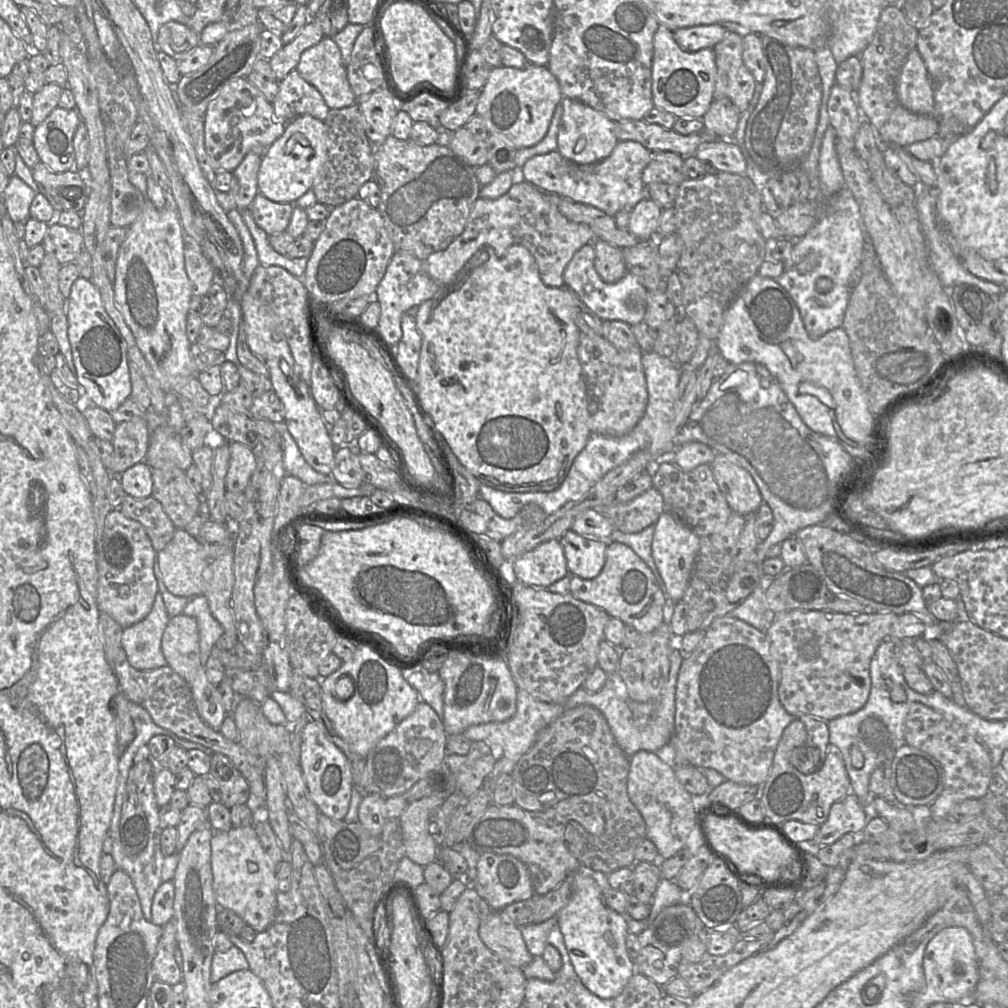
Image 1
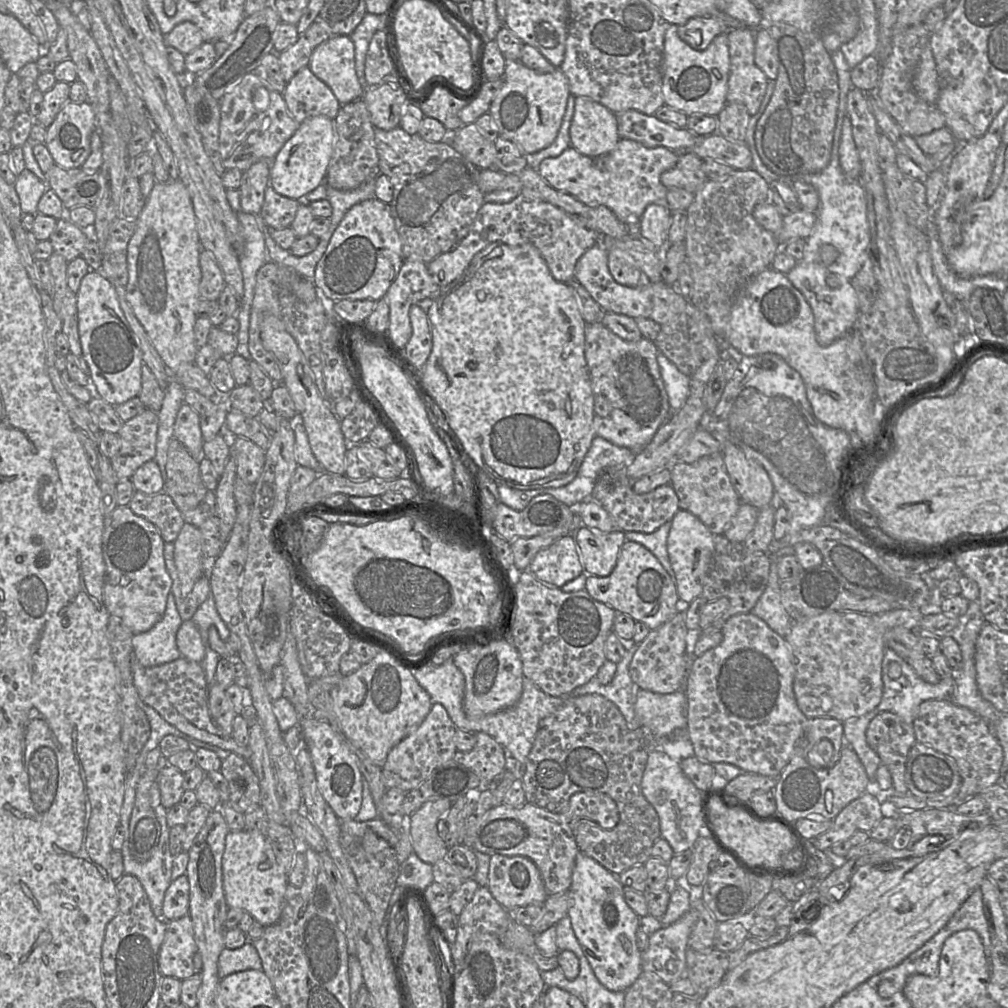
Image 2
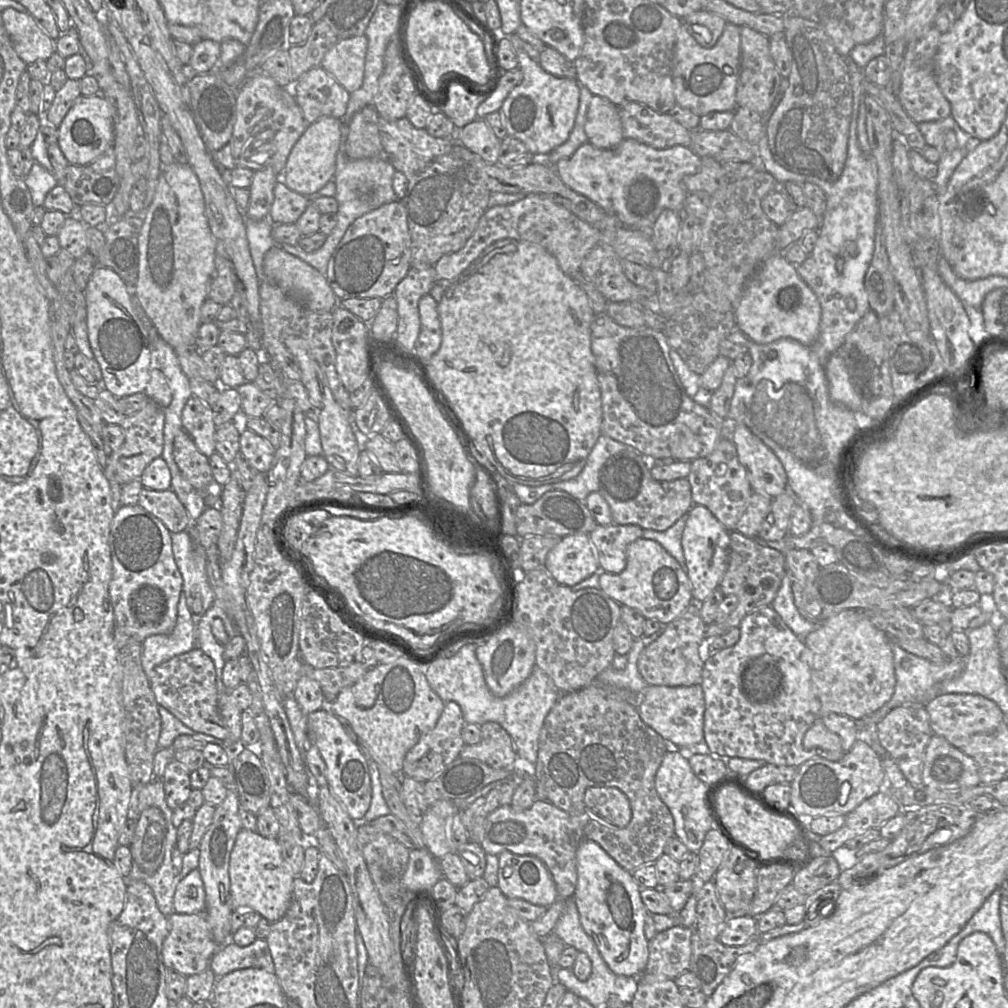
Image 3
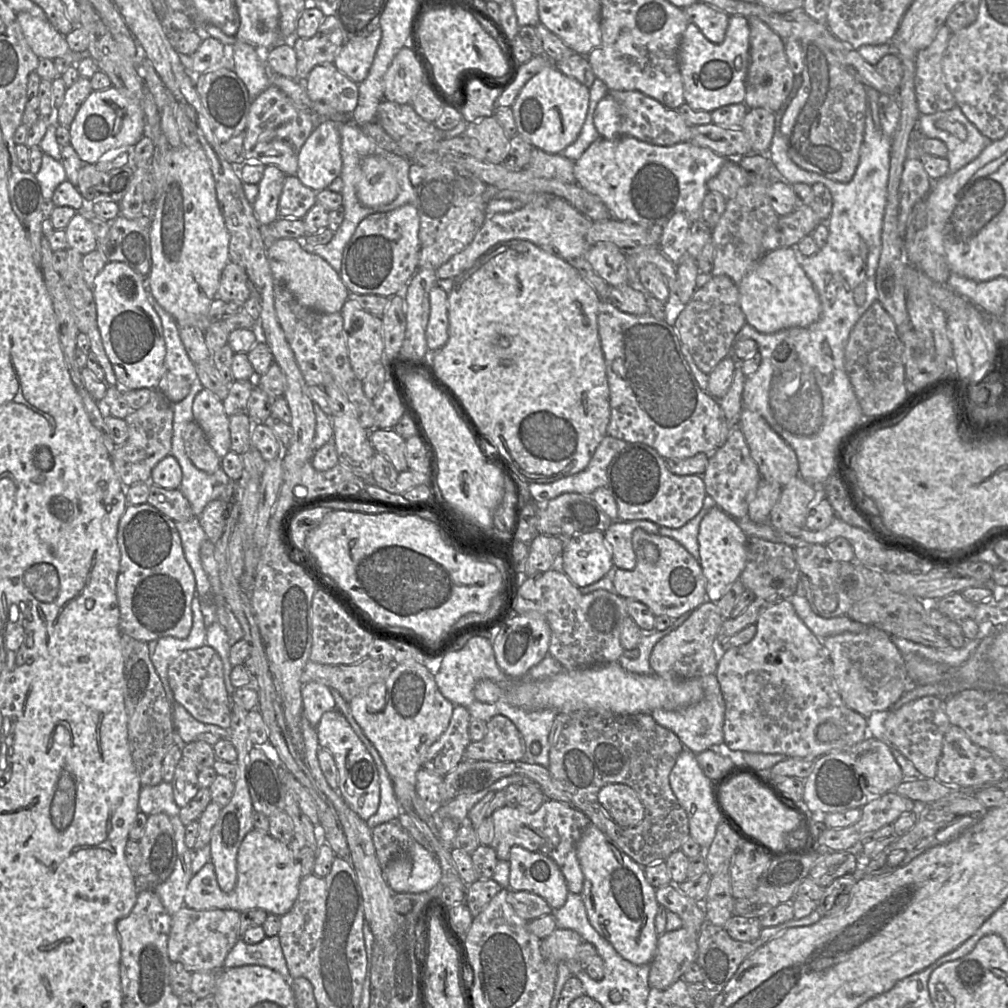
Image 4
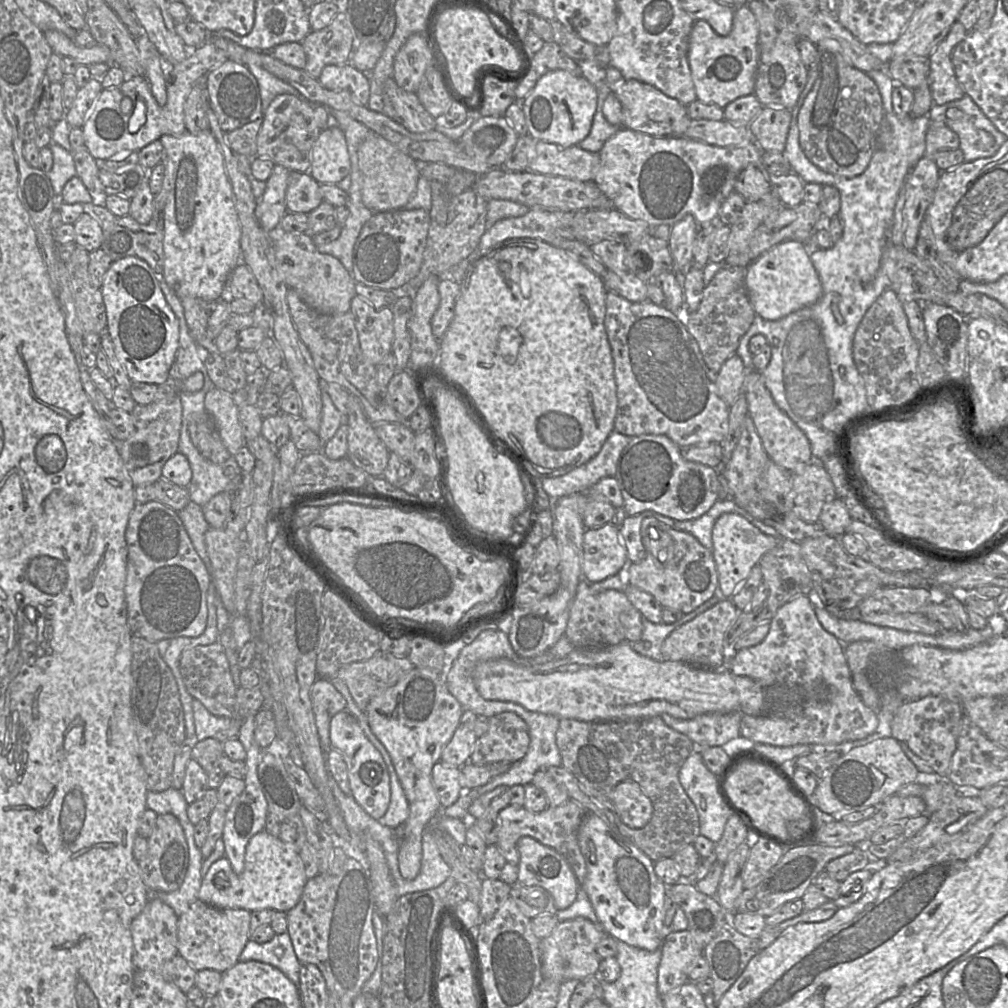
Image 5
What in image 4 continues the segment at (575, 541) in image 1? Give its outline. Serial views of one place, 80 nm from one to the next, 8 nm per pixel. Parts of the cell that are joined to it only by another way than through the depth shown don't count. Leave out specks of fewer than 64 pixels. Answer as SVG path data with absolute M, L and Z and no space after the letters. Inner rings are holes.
M615 520L604 531L604 538L611 548L613 567L630 570L636 565L636 555L632 546L632 535L636 529L648 534L655 533L660 526L647 520Z

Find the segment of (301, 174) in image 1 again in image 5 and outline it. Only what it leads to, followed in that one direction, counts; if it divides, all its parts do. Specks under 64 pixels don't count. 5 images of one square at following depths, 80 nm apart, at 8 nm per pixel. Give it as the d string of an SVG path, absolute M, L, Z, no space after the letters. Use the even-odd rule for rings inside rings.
M332 125L323 129L315 141L310 155L310 174L320 185L336 184L351 172L344 132Z

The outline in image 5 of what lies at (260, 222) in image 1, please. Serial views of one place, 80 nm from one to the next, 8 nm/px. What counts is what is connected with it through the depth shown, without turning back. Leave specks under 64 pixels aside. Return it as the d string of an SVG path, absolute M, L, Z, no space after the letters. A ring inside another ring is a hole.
M290 171L286 190L288 212L309 214L322 202L321 185L308 172Z

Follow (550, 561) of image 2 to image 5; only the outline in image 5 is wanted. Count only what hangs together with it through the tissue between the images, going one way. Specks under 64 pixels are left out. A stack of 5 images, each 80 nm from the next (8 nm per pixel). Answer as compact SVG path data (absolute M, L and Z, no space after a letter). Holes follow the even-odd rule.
M606 524L586 530L581 562L584 581L600 582L617 575L627 561L627 551L619 533L619 526Z

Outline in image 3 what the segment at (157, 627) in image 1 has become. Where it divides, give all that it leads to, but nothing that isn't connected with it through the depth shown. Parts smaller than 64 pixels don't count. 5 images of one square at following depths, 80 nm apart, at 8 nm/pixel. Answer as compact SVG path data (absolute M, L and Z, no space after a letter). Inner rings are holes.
M181 594L177 608L177 621L172 632L151 635L142 641L143 669L146 674L151 675L151 671L156 666L187 653L196 646L196 623L186 604L185 595Z

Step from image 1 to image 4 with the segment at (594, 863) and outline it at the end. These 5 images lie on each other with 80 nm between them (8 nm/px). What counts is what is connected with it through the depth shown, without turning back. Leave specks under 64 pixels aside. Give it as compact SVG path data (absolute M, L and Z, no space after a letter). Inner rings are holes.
M580 709L573 712L568 712L568 713L557 713L555 716L551 731L548 736L548 741L549 741L549 764L547 769L549 770L550 774L563 785L564 790L569 794L568 804L570 804L572 807L583 812L587 816L590 824L600 829L605 834L605 836L608 838L608 840L613 846L615 846L623 854L629 856L636 863L645 867L653 863L665 861L665 859L671 853L680 849L682 843L687 838L690 838L687 813L679 805L677 798L675 797L669 784L669 774L673 766L675 765L678 755L684 750L684 746L675 733L659 725L652 718L650 713L620 715L620 714L613 714L611 712L606 711L605 709ZM614 783L626 784L630 786L632 789L634 789L636 793L638 794L638 797L644 807L644 818L637 826L632 828L620 827L615 822L613 822L610 818L608 818L607 815L598 808L596 798L598 796L599 790L602 787L606 786L607 784L614 784Z

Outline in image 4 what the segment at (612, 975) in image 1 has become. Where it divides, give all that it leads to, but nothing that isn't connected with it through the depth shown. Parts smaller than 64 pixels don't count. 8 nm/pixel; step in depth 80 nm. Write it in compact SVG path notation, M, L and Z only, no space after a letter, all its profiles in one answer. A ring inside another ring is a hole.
M590 823L577 843L577 858L584 878L580 894L591 926L624 959L636 965L651 962L659 936L655 917L663 908L656 900L656 888L645 877L645 867L620 852Z

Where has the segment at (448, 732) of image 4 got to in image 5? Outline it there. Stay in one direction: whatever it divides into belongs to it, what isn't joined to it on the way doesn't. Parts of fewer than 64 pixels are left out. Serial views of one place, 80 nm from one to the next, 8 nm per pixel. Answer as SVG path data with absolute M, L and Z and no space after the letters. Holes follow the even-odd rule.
M464 709L453 737L444 747L439 762L453 767L461 767L470 762L470 756L478 737L475 734L475 722L478 716Z

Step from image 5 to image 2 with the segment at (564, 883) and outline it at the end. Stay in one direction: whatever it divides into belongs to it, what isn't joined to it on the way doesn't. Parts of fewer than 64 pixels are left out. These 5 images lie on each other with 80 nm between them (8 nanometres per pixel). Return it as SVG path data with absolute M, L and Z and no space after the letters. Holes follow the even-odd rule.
M490 856L486 887L505 909L542 904L548 897L539 869L523 856Z

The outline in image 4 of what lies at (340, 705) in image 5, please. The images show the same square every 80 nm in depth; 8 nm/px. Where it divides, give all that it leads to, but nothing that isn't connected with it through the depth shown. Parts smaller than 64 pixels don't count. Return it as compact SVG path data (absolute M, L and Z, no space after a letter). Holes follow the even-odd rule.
M310 681L303 685L301 694L303 716L315 728L322 715L335 708L336 703L332 689L316 681Z

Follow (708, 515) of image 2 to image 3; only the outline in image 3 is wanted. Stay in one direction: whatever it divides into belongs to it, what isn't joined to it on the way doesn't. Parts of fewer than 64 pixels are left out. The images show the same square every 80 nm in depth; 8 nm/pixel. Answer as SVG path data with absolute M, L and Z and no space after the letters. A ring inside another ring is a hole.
M724 436L710 455L692 460L687 479L691 486L693 504L706 507L725 529L730 532L735 531L736 524L749 504L753 490L731 438Z

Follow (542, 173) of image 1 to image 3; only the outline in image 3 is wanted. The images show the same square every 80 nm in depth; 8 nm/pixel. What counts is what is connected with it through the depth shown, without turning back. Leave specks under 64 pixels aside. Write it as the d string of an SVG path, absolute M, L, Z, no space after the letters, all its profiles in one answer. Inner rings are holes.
M623 139L619 145L611 149L600 149L585 143L572 156L557 161L554 168L565 185L614 215L621 225L629 227L653 224L666 209L682 211L684 201L689 194L683 179L695 174L700 165L701 157L696 155L689 146L677 145L656 149L634 139Z

